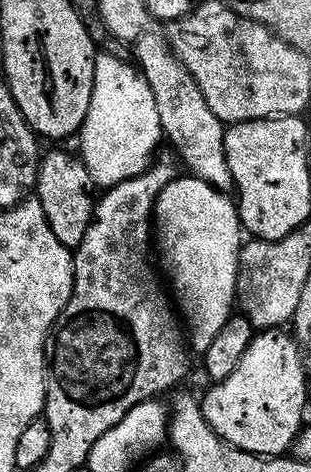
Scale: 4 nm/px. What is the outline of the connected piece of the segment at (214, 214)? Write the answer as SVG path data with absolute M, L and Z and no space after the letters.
M176 176L155 200L153 245L157 250L158 264L161 269L163 264L171 280L170 292L185 326L186 344L194 352L196 349L196 354L202 355L213 343L217 331L221 331L233 316L237 305L235 284L239 270L241 226L236 202L226 192L219 192L201 178L184 176Z

